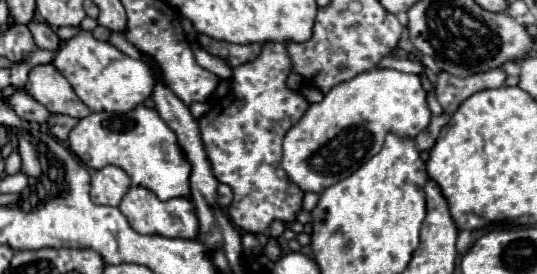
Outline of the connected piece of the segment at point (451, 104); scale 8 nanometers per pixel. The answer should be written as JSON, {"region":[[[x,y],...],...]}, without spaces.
{"region":[[[503,68],[477,72],[477,74],[471,74],[465,78],[459,78],[459,76],[453,76],[447,72],[439,72],[435,96],[437,96],[443,112],[453,114],[465,98],[469,98],[471,94],[475,94],[479,90],[499,88],[499,86],[503,86],[505,78],[507,78],[507,74]]]}

